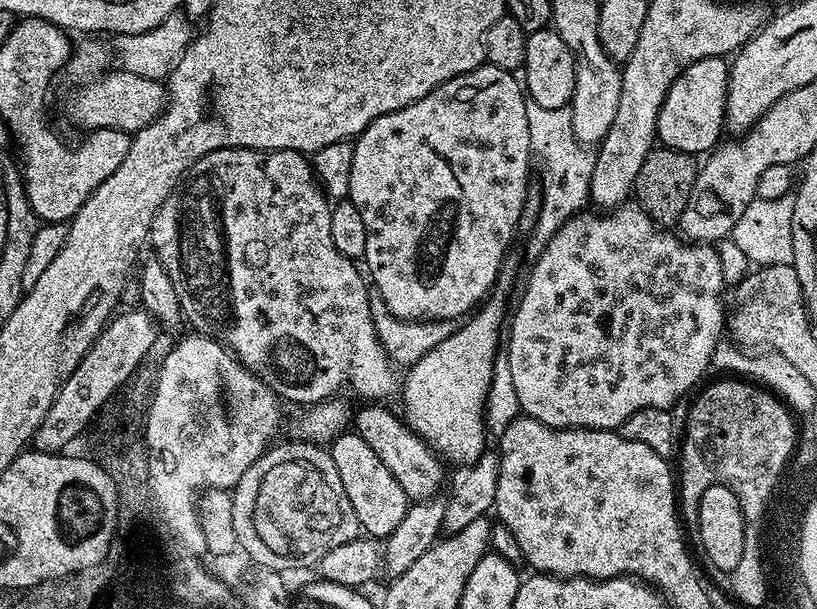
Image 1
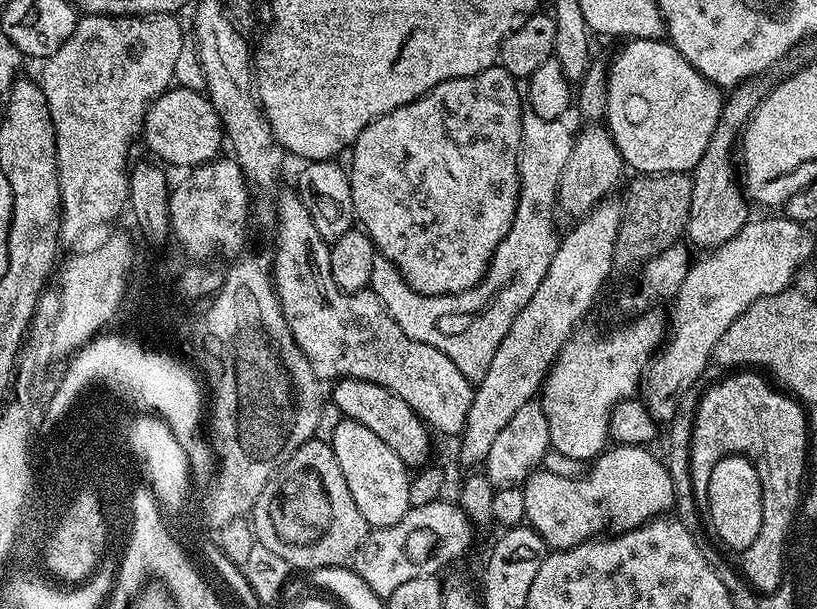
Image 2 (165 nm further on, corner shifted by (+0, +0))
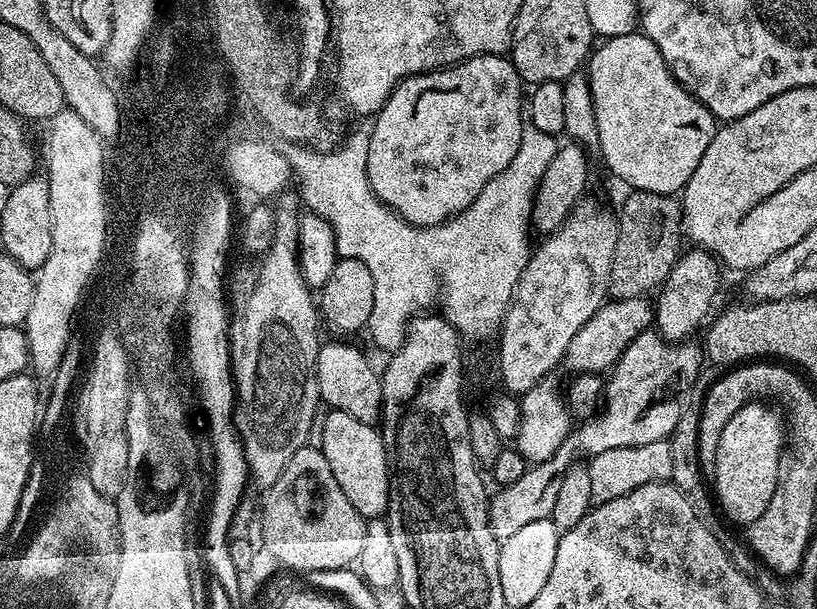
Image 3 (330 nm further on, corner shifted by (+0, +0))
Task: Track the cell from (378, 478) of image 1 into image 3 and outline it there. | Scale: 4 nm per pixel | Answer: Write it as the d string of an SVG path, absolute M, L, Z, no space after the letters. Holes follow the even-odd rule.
M345 412L327 413L324 429L320 432L318 447L324 453L326 462L330 462L330 470L342 486L342 494L350 498L350 506L359 516L365 518L383 517L388 510L388 455L384 449L384 437L373 425L358 422Z

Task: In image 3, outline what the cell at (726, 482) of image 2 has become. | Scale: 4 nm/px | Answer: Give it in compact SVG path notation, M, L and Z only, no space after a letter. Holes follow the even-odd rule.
M753 402L742 406L738 414L734 414L730 422L726 422L718 438L714 500L719 511L721 508L734 523L741 526L753 524L758 518L762 518L780 481L785 451L785 417L768 402Z

